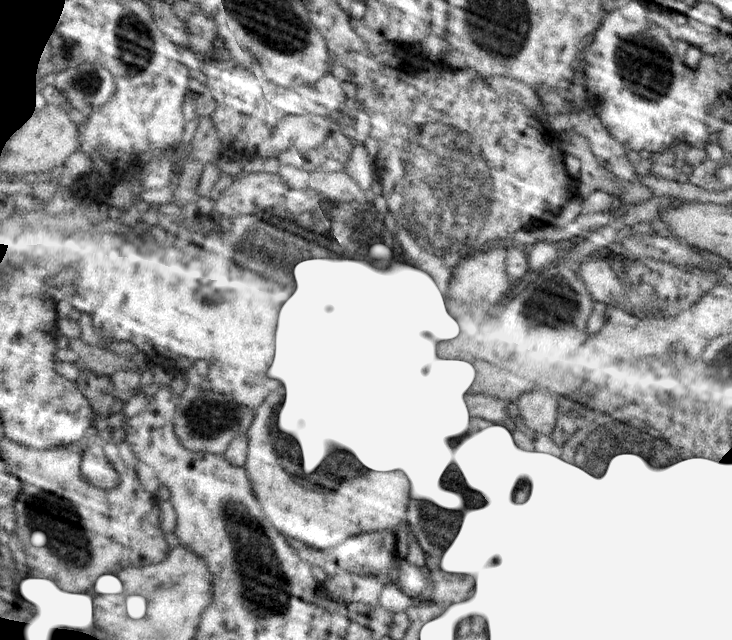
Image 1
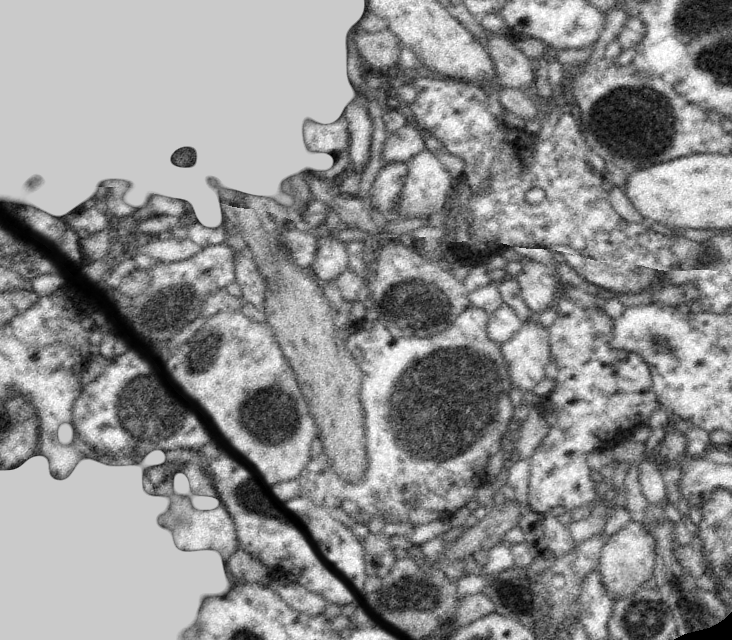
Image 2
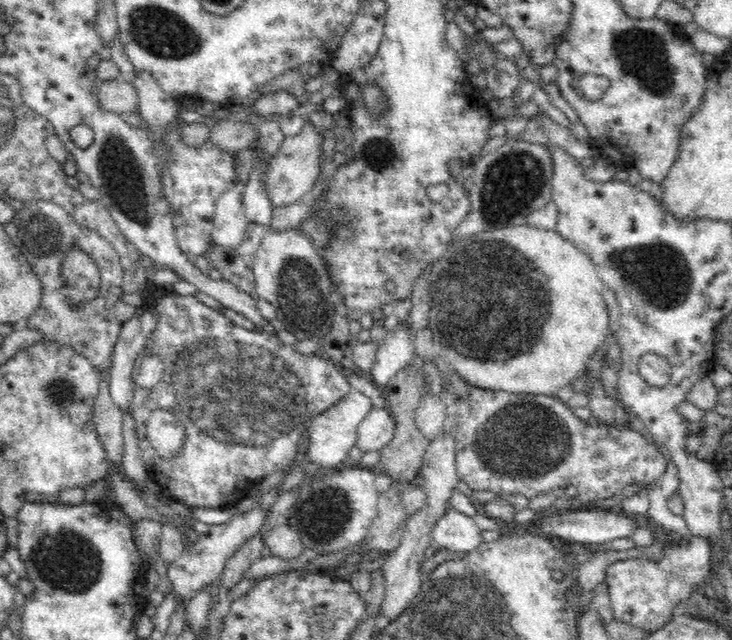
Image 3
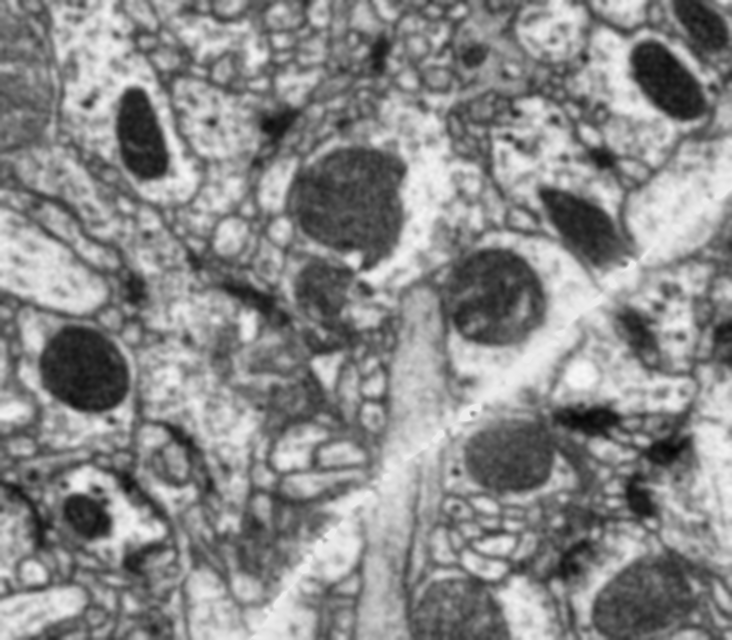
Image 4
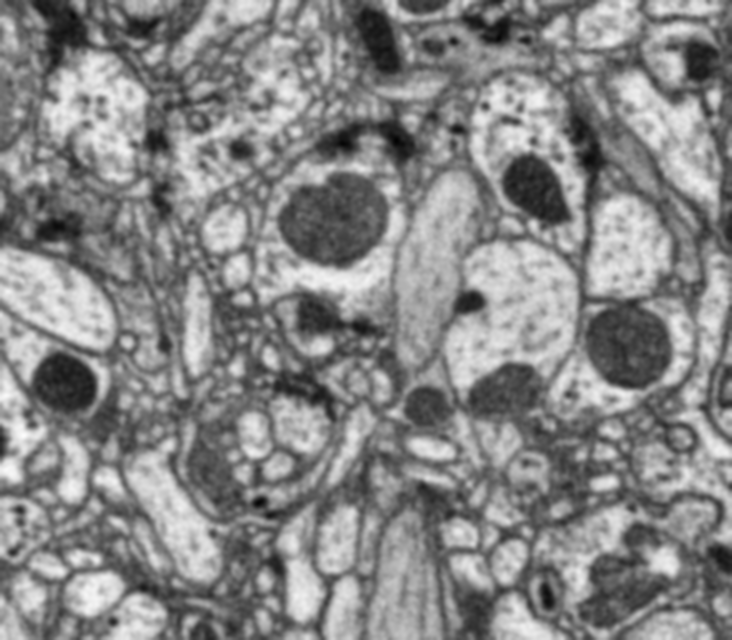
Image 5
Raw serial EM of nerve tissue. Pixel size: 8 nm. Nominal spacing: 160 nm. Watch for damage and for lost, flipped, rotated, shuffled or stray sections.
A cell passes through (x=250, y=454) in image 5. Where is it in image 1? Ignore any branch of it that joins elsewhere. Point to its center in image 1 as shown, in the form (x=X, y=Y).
(x=483, y=276)

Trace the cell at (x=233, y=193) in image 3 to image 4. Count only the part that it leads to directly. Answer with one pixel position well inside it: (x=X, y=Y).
(x=232, y=231)

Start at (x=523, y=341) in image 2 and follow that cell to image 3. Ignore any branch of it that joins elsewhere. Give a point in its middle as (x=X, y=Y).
(x=292, y=170)

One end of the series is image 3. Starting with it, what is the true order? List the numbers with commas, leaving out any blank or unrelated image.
3, 1, 4, 2, 5

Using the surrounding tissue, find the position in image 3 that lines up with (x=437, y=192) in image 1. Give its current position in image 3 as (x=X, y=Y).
(x=242, y=383)

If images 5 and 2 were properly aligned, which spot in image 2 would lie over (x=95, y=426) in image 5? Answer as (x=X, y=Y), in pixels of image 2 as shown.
(x=590, y=102)

